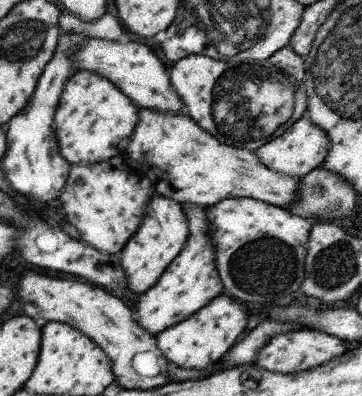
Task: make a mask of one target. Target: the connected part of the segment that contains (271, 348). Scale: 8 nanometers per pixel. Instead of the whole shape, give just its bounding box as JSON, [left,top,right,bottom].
[255,330,345,374]

